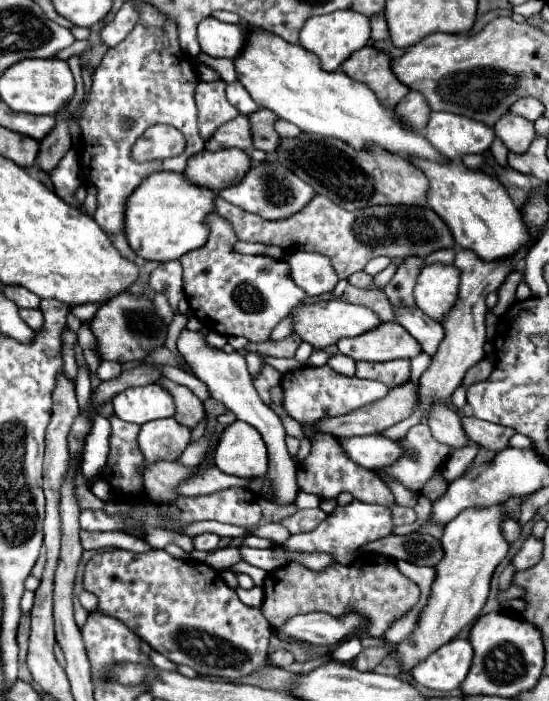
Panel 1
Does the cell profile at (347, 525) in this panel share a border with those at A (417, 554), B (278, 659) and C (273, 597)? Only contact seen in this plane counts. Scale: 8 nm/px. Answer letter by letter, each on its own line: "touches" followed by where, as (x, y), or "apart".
A: touches (373, 541)
B: apart
C: touches (346, 564)

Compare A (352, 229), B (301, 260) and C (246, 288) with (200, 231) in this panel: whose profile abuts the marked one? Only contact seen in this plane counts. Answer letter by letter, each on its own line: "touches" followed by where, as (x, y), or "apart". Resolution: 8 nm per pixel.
A: touches (214, 203)
B: apart
C: touches (207, 237)

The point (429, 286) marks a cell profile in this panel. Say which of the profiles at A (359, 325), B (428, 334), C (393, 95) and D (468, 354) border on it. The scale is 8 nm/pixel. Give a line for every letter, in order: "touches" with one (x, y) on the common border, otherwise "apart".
A: apart
B: touches (426, 314)
C: apart
D: touches (458, 291)

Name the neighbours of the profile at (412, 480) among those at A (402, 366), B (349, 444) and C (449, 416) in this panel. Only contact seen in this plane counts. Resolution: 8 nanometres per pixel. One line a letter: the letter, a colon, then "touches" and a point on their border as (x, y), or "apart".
A: apart
B: touches (399, 458)
C: touches (437, 439)

